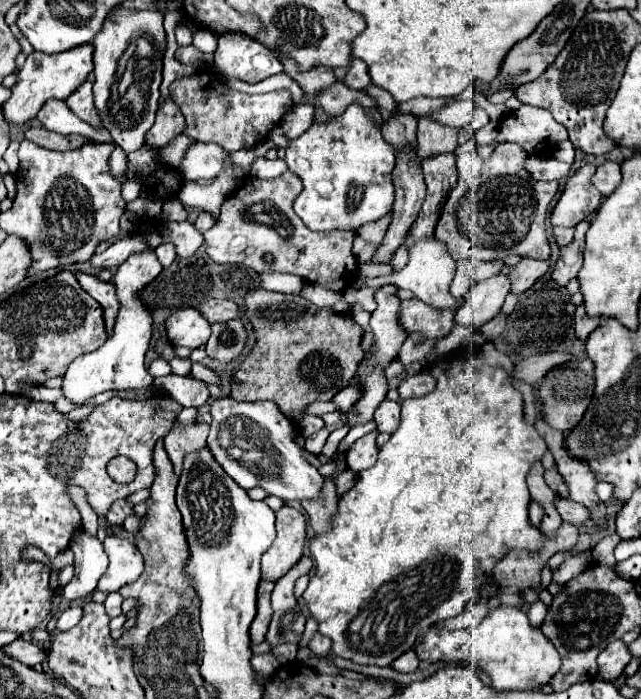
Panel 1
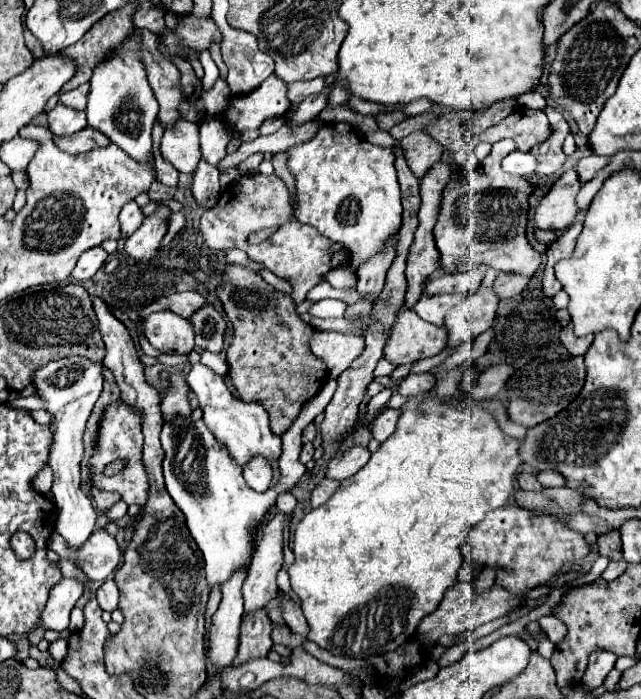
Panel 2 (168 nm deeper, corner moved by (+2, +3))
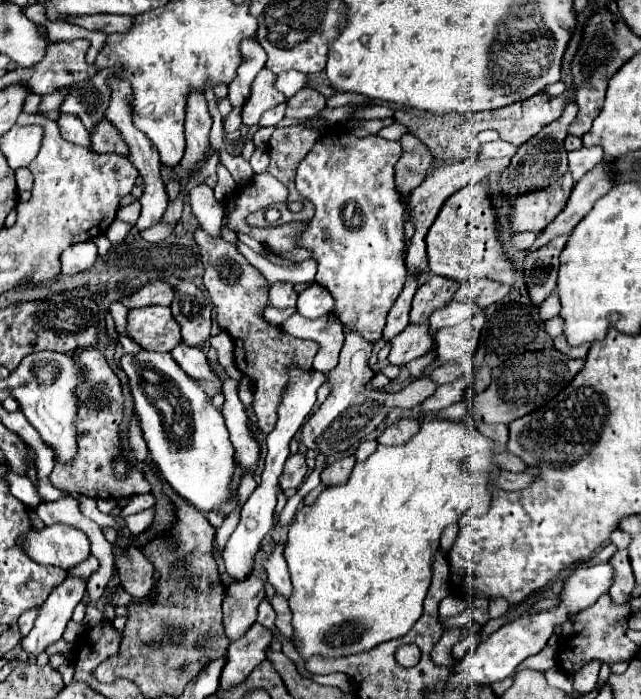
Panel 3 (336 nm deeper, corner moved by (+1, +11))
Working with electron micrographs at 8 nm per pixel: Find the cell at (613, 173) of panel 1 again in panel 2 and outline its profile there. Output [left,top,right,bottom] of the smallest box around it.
[576,156,610,182]

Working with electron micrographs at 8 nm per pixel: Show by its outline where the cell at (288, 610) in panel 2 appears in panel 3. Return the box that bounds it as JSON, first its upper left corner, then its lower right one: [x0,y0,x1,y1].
[265,542,291,598]

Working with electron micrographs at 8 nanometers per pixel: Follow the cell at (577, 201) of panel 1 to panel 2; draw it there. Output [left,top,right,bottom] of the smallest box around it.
[536,170,582,230]

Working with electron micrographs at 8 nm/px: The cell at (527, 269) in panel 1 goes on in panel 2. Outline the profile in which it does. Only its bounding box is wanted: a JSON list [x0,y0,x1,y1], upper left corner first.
[494,272,528,298]

